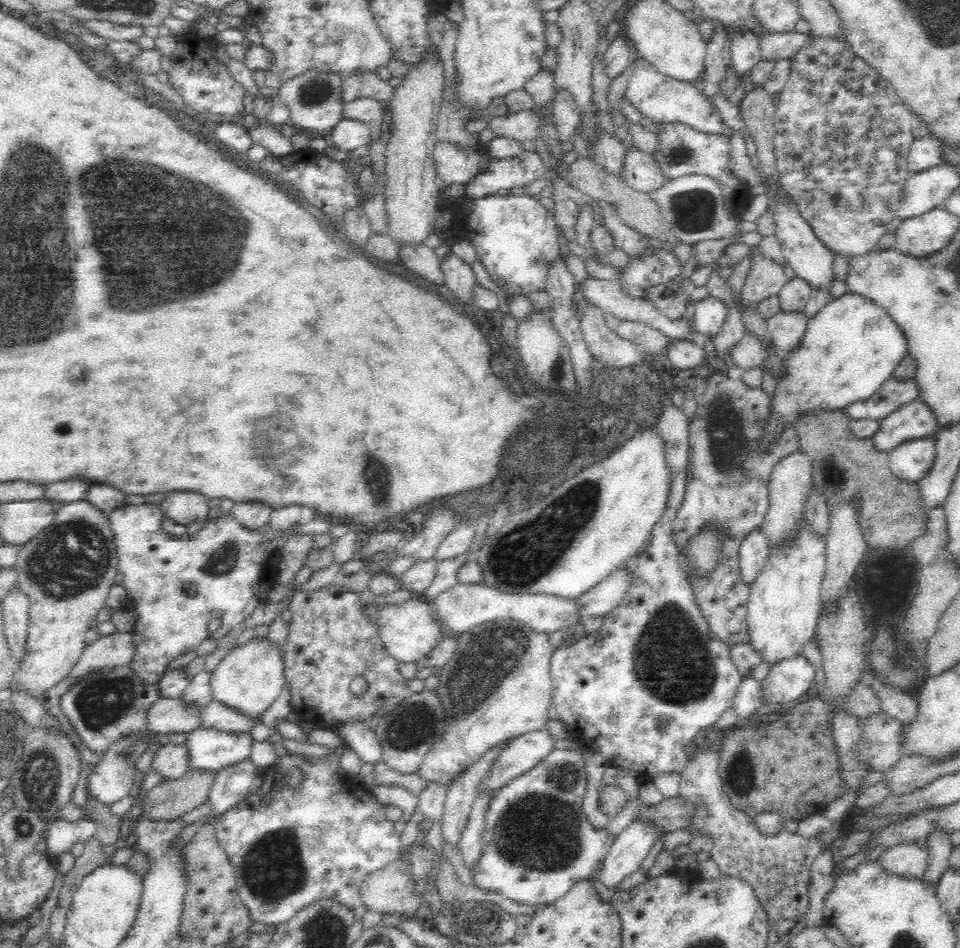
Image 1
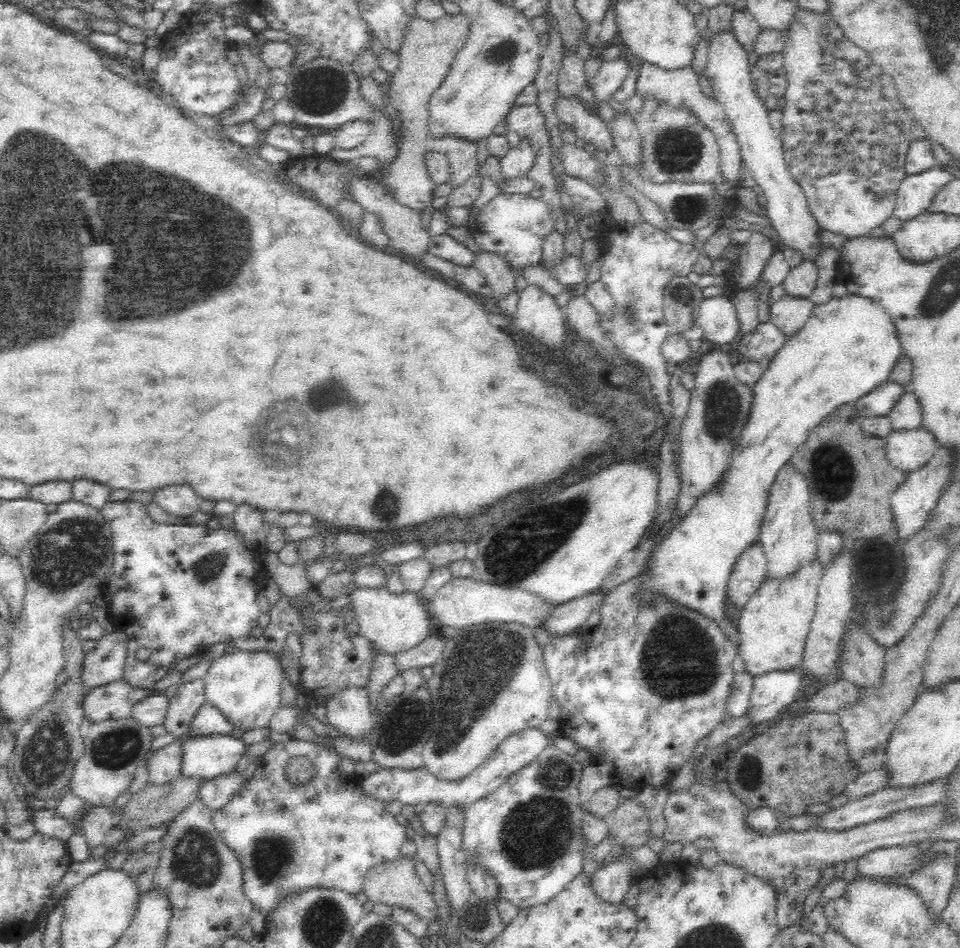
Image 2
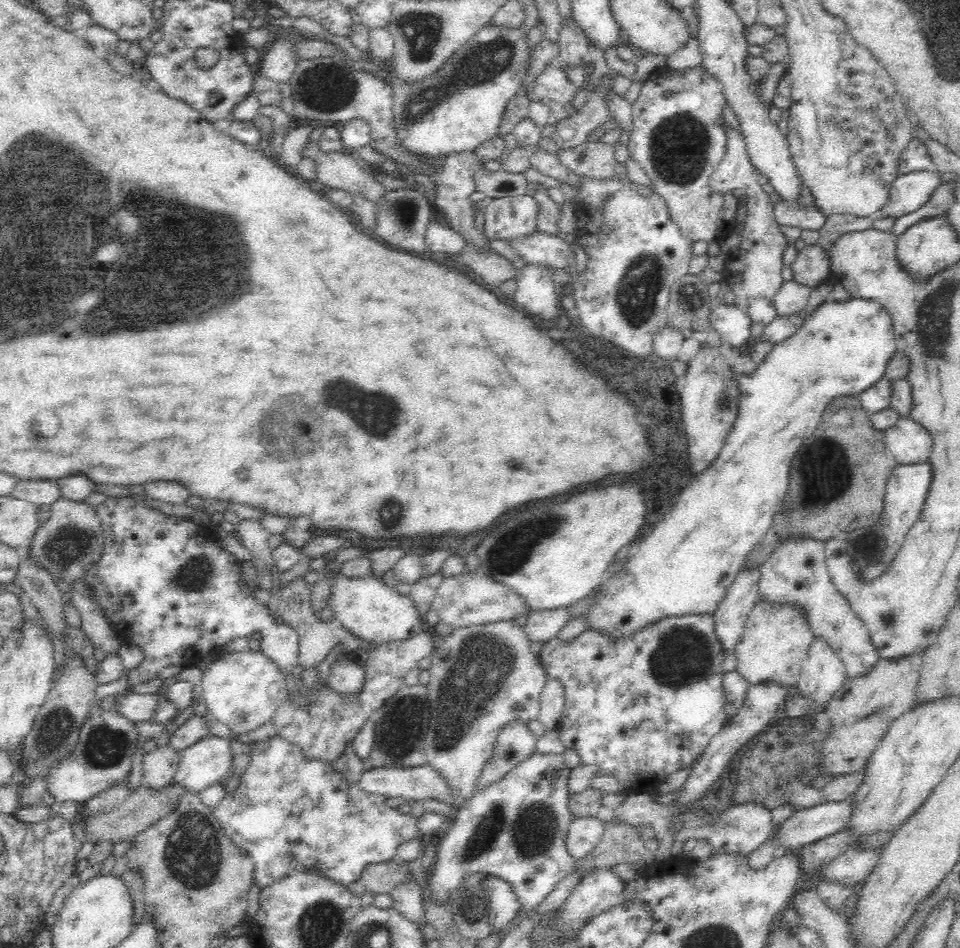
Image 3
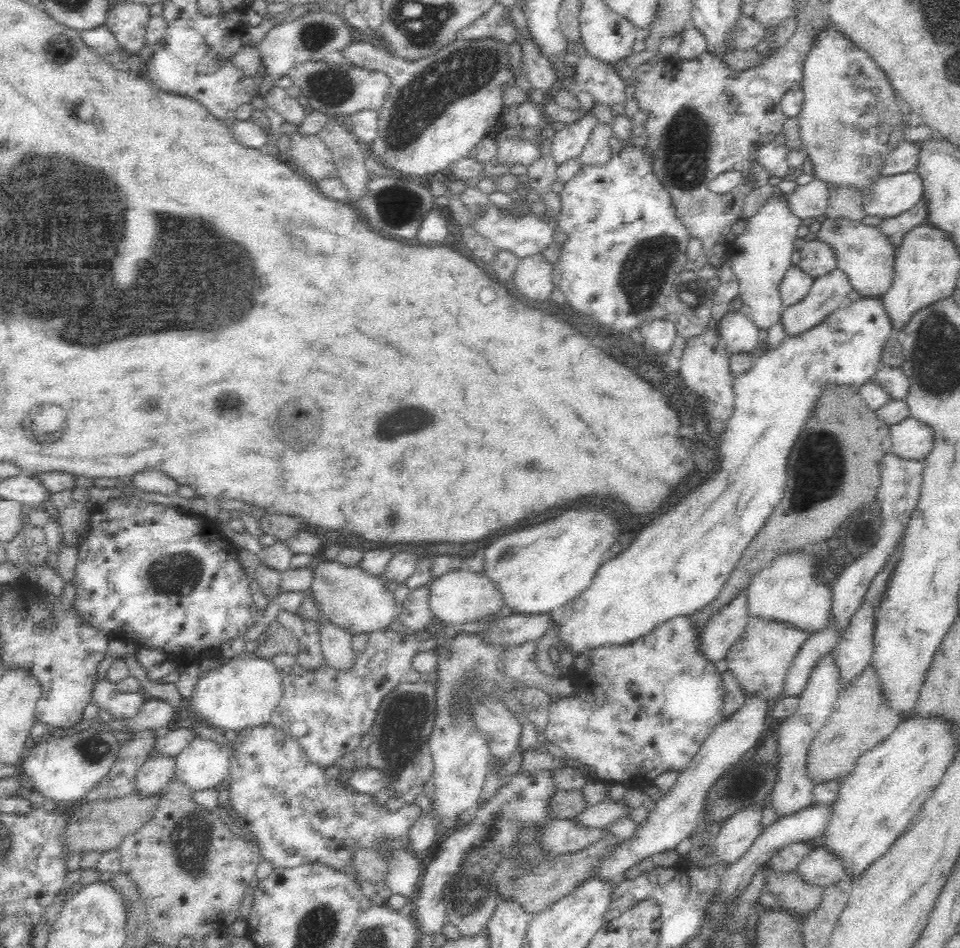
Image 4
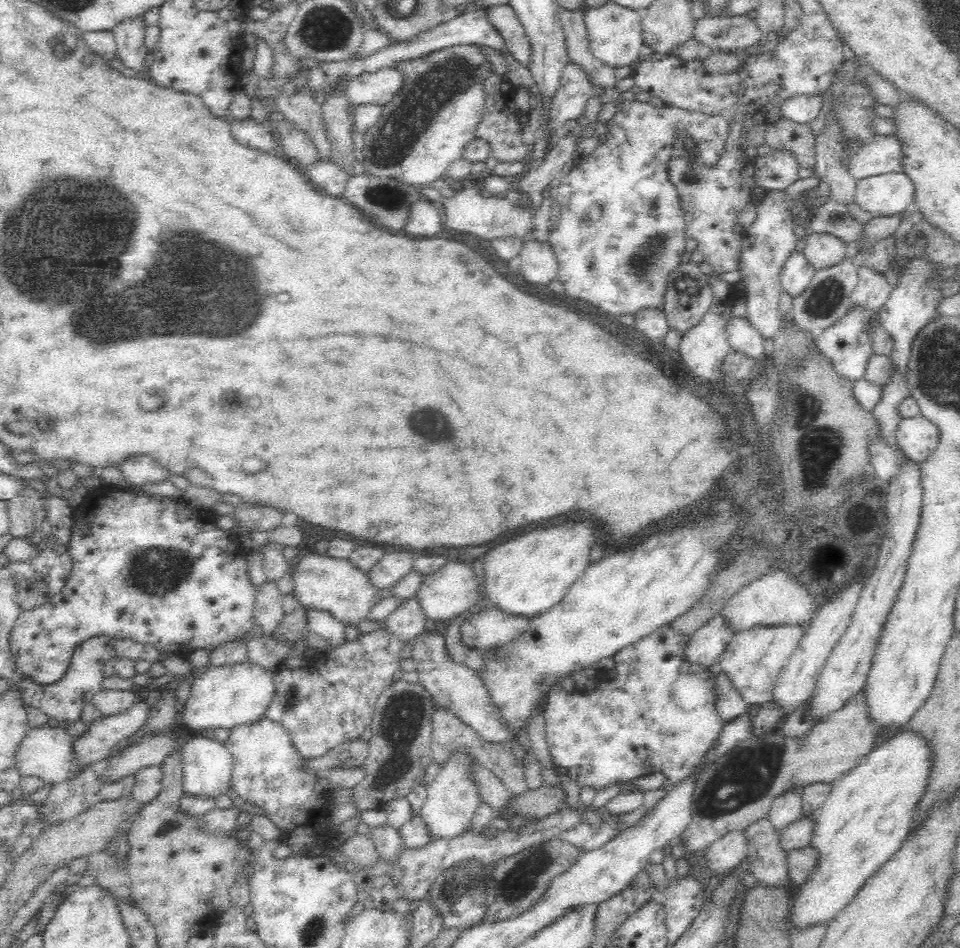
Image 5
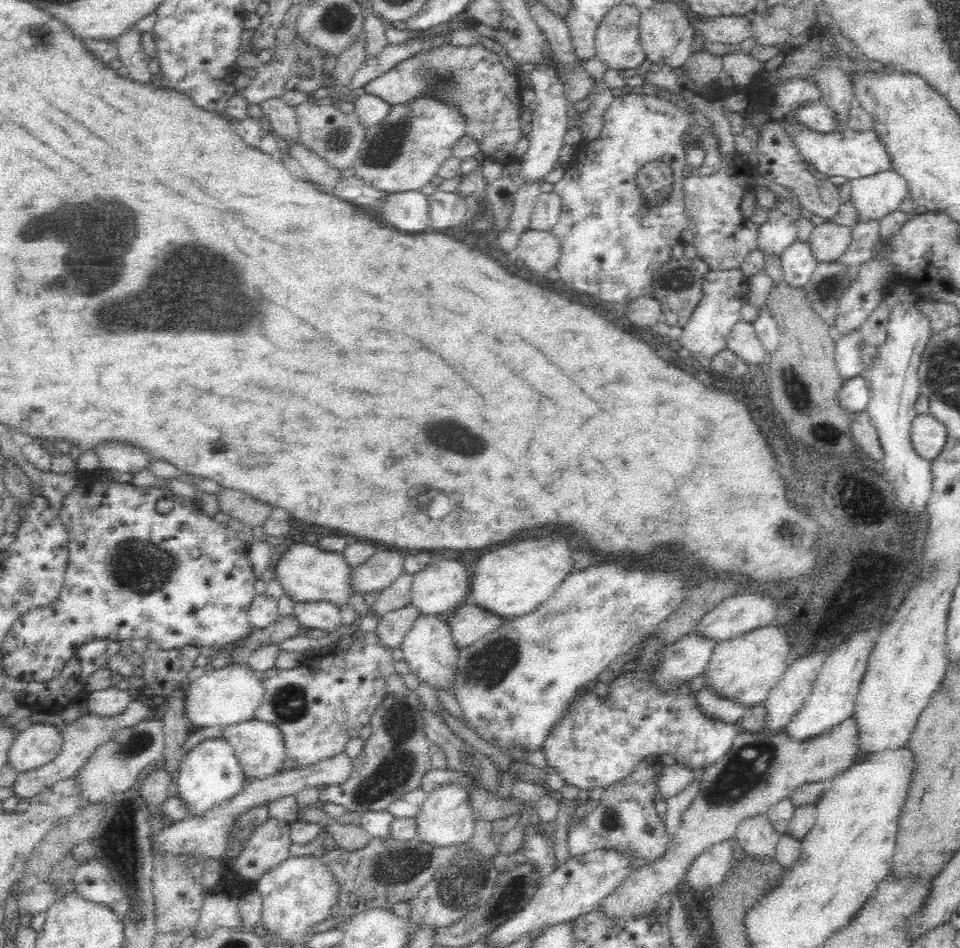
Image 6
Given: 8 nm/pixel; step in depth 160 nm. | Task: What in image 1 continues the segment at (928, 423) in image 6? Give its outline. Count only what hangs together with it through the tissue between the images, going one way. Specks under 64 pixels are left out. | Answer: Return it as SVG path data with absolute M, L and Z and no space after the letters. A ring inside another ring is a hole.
M935 437L910 438L888 451L889 467L897 478L916 482L935 458Z

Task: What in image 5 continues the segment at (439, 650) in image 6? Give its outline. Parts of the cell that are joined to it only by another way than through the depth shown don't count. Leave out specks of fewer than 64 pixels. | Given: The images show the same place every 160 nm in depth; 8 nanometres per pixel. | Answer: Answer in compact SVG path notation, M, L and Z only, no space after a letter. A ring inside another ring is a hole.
M422 630L410 644L412 645L410 660L414 663L414 670L418 672L418 683L433 696L435 701L451 710L486 741L496 743L511 735L504 729L504 725L496 717L496 711L488 703L488 693L474 670L462 662L456 662L450 656L444 634Z

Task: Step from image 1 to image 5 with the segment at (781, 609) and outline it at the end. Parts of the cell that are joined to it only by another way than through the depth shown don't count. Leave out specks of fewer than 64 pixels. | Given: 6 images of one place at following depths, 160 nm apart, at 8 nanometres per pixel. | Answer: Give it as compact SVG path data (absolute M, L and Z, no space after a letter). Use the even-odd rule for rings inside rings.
M786 624L776 626L753 626L748 630L738 631L719 654L718 667L728 677L734 690L751 707L772 700L772 692L783 666L798 649L799 641L804 636L803 626Z

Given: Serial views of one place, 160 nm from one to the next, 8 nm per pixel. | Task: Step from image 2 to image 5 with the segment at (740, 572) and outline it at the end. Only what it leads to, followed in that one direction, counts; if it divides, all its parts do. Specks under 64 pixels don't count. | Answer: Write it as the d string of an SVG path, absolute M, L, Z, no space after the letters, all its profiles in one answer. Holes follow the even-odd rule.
M720 618L710 619L704 626L689 635L689 640L681 656L688 665L698 665L707 669L716 663L719 654L732 639L735 632L724 626Z

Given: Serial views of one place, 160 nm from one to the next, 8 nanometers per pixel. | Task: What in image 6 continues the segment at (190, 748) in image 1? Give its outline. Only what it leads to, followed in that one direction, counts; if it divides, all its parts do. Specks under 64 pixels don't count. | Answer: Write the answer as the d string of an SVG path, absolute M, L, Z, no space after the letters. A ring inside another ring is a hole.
M206 738L195 747L184 752L179 761L175 778L178 798L186 807L186 816L203 817L212 807L238 796L250 778L236 756L234 747L224 738Z

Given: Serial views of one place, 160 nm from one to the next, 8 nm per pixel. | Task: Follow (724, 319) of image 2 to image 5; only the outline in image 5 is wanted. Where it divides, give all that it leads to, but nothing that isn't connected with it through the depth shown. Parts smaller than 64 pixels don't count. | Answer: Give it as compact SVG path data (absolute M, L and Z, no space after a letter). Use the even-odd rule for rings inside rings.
M732 317L727 324L727 333L731 350L741 352L752 360L764 358L764 339L747 318Z

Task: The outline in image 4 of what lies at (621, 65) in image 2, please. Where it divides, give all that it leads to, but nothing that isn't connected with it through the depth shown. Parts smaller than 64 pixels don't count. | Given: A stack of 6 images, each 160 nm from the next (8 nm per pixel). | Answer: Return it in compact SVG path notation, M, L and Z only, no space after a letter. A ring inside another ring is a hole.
M586 114L579 121L567 124L557 132L552 145L553 157L557 166L581 154L597 123Z

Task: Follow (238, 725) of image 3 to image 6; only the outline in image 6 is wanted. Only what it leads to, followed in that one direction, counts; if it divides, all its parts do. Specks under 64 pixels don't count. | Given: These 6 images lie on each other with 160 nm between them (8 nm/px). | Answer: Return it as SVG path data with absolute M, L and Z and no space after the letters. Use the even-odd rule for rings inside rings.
M227 663L224 668L207 669L200 678L186 685L185 717L191 728L198 726L227 727L254 719L254 710L260 704L264 687L257 675L246 665Z

